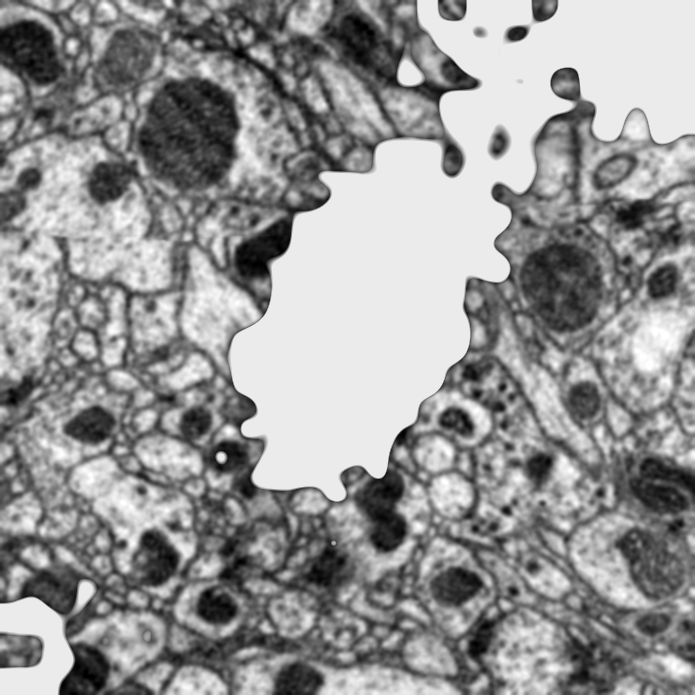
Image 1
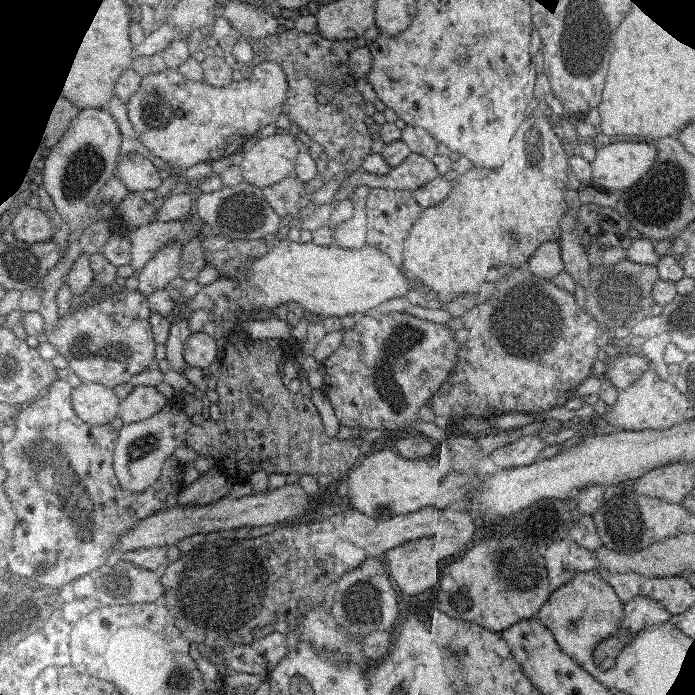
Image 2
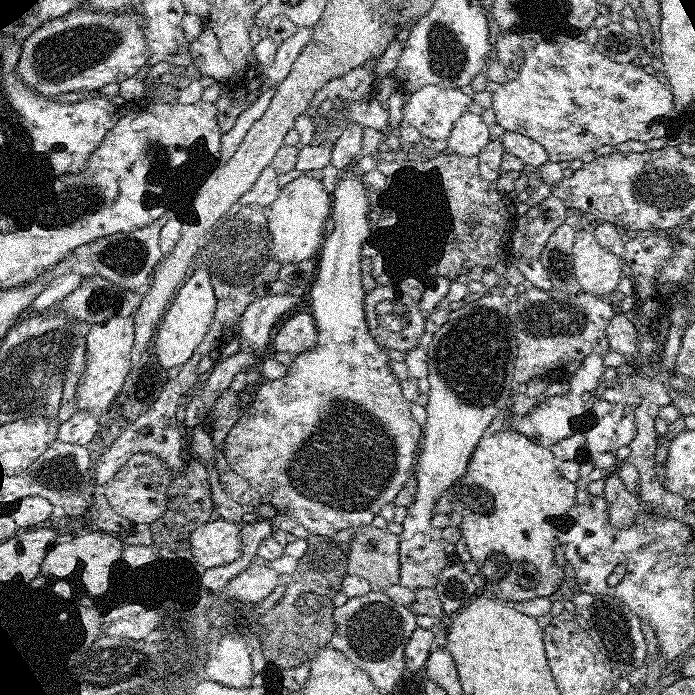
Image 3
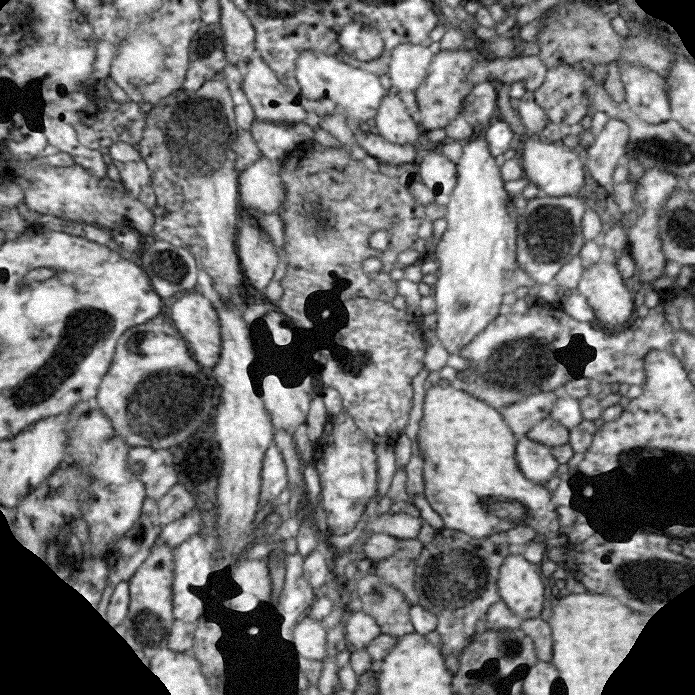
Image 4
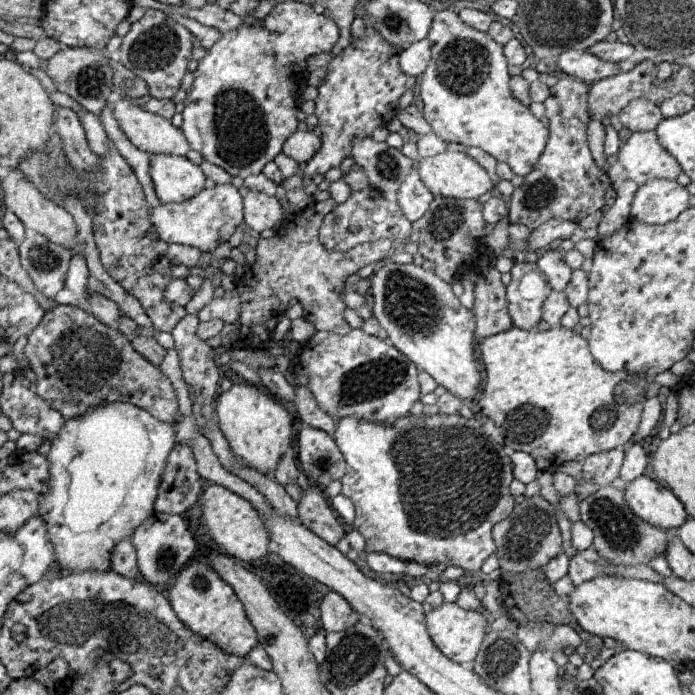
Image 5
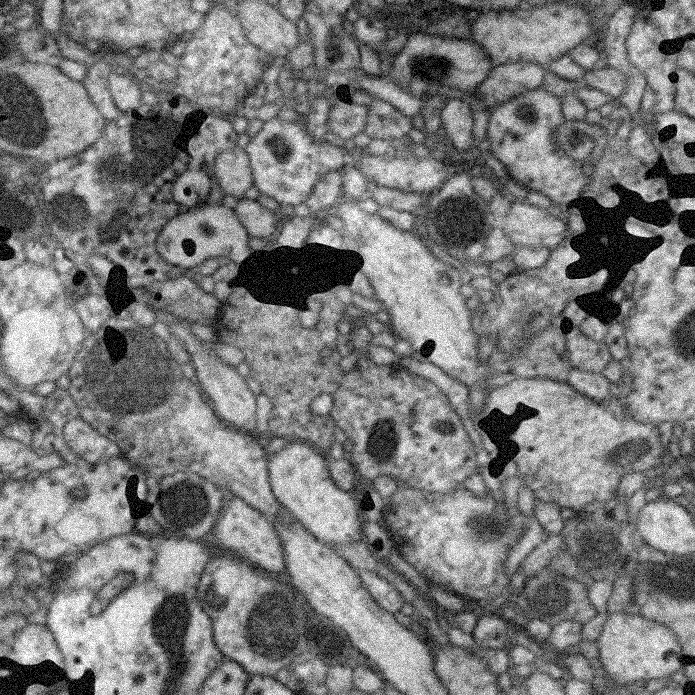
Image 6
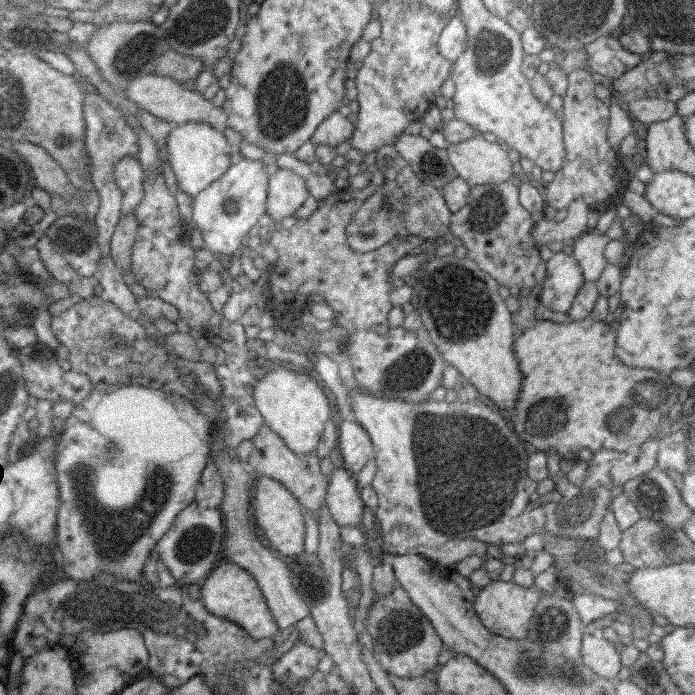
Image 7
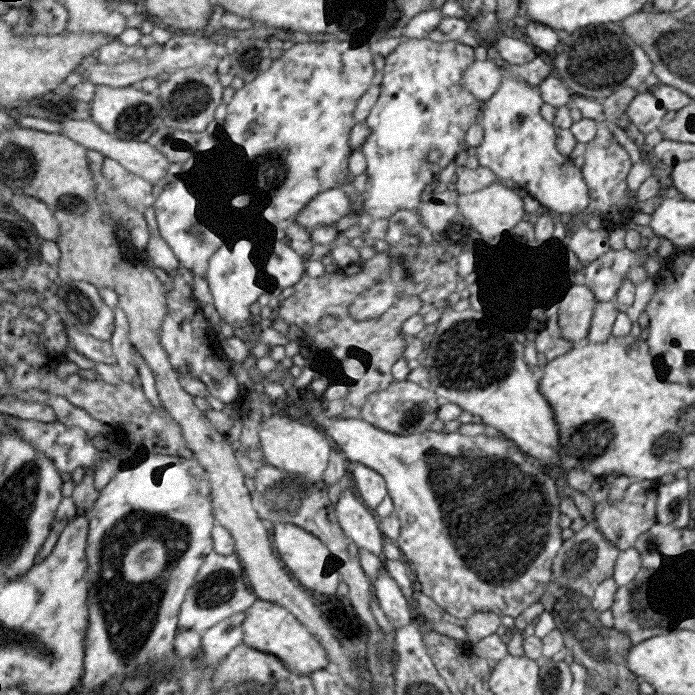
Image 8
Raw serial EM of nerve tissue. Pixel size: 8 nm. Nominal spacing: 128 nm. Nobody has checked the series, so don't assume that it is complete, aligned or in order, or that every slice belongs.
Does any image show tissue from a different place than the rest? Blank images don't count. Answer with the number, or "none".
none

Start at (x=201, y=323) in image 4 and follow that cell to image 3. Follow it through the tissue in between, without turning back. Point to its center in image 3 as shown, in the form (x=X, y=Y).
(x=192, y=313)

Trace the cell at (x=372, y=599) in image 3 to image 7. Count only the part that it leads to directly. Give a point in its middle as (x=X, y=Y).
(x=652, y=545)

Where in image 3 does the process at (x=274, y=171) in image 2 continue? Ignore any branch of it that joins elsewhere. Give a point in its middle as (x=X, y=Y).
(x=597, y=271)

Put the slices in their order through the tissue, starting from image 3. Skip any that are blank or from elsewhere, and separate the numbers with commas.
3, 8, 7, 5, 1, 2, 6, 4

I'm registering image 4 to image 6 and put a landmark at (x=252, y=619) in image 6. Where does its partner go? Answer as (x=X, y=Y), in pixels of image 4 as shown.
(x=147, y=387)

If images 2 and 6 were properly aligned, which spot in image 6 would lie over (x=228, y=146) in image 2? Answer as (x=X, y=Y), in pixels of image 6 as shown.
(x=519, y=181)

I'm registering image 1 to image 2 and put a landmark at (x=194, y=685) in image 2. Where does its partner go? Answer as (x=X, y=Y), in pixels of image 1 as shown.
(x=660, y=273)

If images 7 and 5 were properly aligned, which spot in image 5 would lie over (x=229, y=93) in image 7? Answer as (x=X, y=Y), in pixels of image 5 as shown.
(x=186, y=119)

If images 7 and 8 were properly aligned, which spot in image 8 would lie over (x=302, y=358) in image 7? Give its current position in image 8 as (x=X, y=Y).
(x=311, y=416)

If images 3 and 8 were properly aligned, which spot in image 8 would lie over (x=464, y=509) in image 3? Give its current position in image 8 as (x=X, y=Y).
(x=603, y=450)

